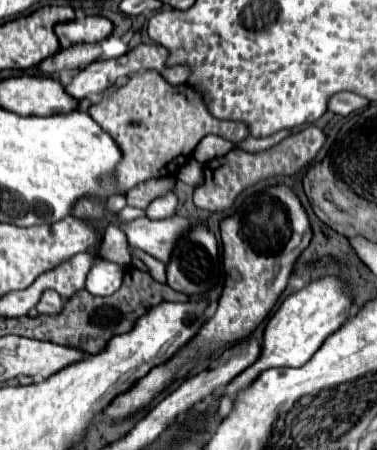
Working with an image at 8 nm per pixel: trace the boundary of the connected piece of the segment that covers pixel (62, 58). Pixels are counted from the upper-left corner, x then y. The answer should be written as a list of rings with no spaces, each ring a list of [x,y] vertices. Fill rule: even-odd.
[[[73,45],[69,49],[61,49],[57,55],[41,61],[37,65],[37,69],[45,75],[51,73],[59,73],[63,69],[75,71],[75,69],[83,69],[85,65],[97,61],[101,55],[101,45]]]

